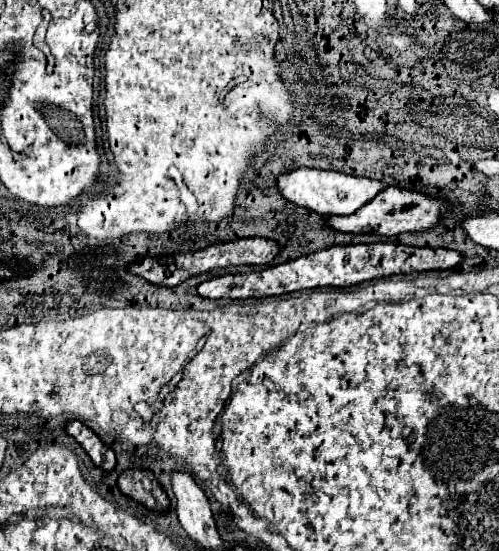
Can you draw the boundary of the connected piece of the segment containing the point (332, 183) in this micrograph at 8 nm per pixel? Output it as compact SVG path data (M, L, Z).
M309 167L293 169L293 171L277 177L277 189L287 201L307 207L319 215L351 215L353 211L357 211L359 207L369 203L383 187L385 187L385 183L381 183L381 181L353 177L353 175L345 175L345 173L337 173L337 171L309 169Z

